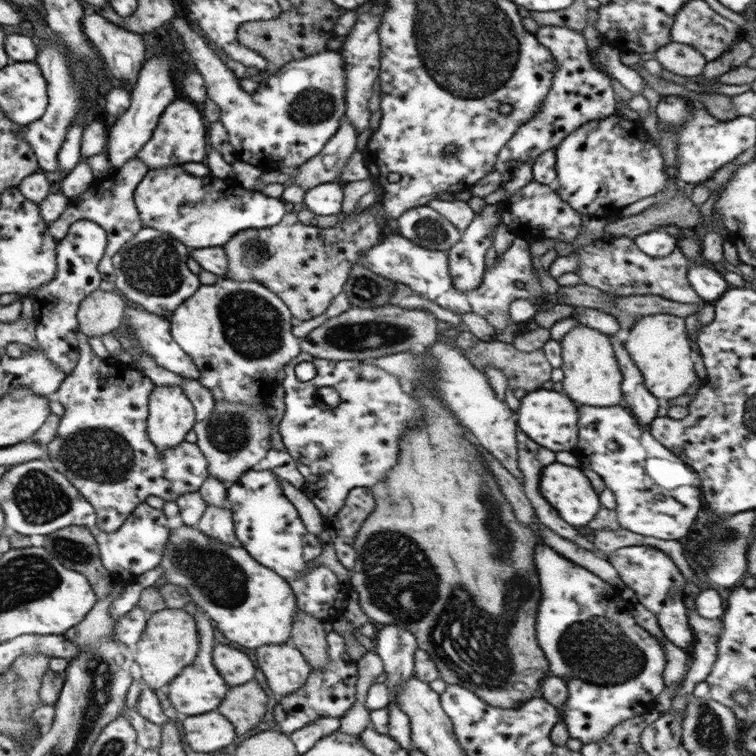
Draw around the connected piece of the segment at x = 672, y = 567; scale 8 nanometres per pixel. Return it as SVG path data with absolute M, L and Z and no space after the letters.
M651 544L627 546L615 550L608 561L613 563L624 586L632 588L642 606L654 616L663 630L664 636L680 649L692 649L695 642L694 632L689 625L687 606L685 605L685 578L678 565L662 550Z

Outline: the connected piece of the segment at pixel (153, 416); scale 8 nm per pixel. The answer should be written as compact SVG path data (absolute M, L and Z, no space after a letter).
M154 385L148 399L147 433L160 451L176 448L193 429L195 408L178 385Z

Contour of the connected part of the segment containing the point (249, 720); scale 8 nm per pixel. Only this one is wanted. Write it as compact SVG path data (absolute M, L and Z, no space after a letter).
M256 680L230 688L228 696L222 700L218 712L234 726L238 736L254 728L268 710L268 698Z

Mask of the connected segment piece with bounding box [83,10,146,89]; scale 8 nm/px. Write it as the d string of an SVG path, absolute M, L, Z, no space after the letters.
M86 10L83 16L83 29L86 36L96 46L105 66L108 66L110 74L118 80L122 80L124 87L131 89L137 82L139 70L142 68L144 58L146 58L146 44L141 34L136 34L115 25L96 12Z

